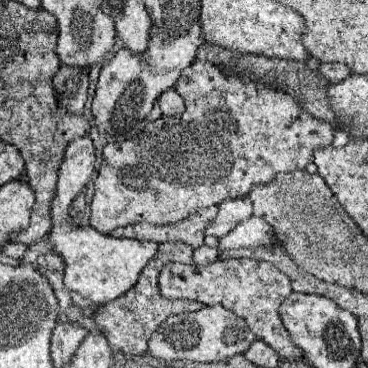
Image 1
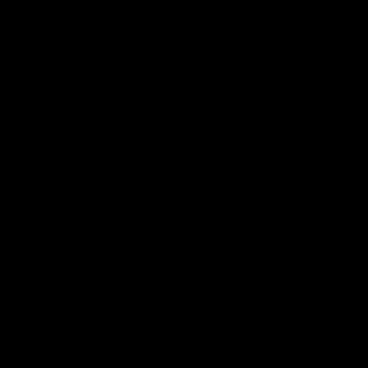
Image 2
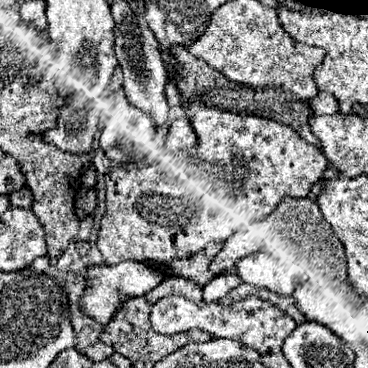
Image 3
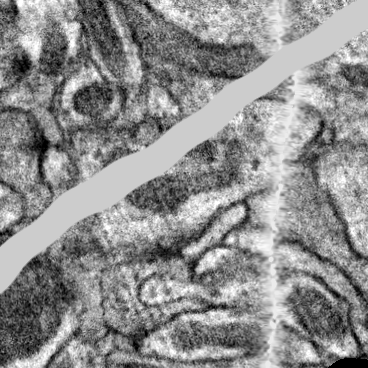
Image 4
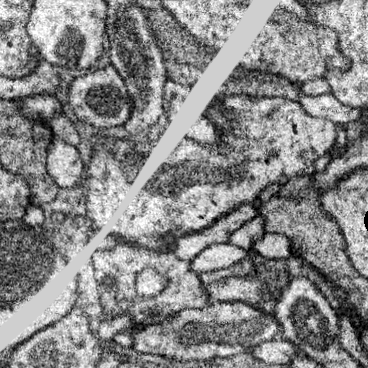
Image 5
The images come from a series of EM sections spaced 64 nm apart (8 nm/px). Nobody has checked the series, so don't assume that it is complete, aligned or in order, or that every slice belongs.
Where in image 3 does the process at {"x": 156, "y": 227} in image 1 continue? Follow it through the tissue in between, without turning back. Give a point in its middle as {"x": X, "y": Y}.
{"x": 196, "y": 268}

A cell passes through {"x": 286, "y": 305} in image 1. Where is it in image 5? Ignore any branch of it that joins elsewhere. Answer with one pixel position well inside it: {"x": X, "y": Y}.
{"x": 309, "y": 321}

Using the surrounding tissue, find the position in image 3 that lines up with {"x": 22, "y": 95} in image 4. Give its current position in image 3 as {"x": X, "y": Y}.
{"x": 62, "y": 133}

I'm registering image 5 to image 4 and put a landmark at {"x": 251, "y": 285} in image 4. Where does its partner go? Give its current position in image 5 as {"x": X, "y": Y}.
{"x": 250, "y": 285}

